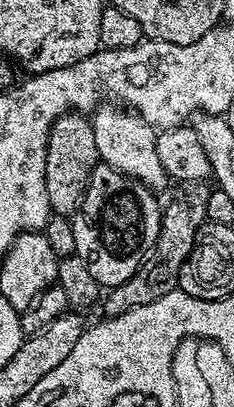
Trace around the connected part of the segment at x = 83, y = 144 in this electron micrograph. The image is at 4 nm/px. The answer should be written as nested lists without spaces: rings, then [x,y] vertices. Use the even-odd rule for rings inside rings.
[[[83,112],[62,115],[52,125],[46,149],[46,195],[57,217],[71,218],[86,195],[86,187],[96,165],[101,164],[98,147],[94,143],[94,127]]]

